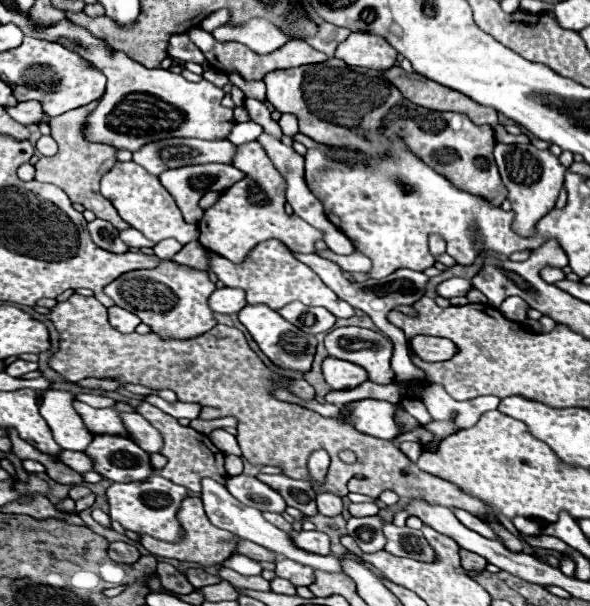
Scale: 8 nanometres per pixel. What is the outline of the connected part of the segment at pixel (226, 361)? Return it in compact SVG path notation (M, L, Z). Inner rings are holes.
M79 294L59 302L51 310L49 318L61 332L61 348L49 360L49 366L69 382L79 382L89 376L107 376L119 380L121 384L133 382L153 390L169 388L177 394L179 402L199 404L199 418L203 420L235 416L239 420L237 442L243 450L243 458L249 464L279 466L289 478L311 482L315 492L321 488L321 492L347 496L347 482L353 476L363 474L365 478L375 478L381 490L393 490L405 502L427 500L429 504L457 506L487 520L489 512L481 500L461 492L447 480L421 472L391 440L387 442L361 434L349 422L341 424L333 418L323 418L321 414L301 404L277 400L273 396L275 388L285 388L301 400L315 400L315 394L311 384L307 384L303 378L287 378L265 366L263 360L249 348L243 332L233 326L217 324L211 328L211 332L205 332L193 340L163 340L155 332L121 334L107 322L107 308L97 298ZM315 450L325 450L331 456L331 466L321 484L311 480L307 468L307 460ZM341 450L355 452L355 464L345 464L339 458Z

